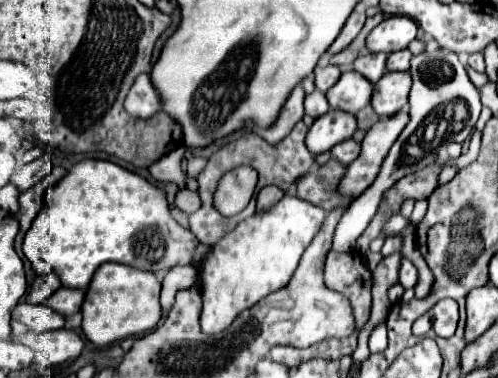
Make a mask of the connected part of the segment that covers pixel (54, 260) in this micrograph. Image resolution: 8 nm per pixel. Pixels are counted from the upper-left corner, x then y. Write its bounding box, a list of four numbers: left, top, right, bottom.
[23,159,195,289]

